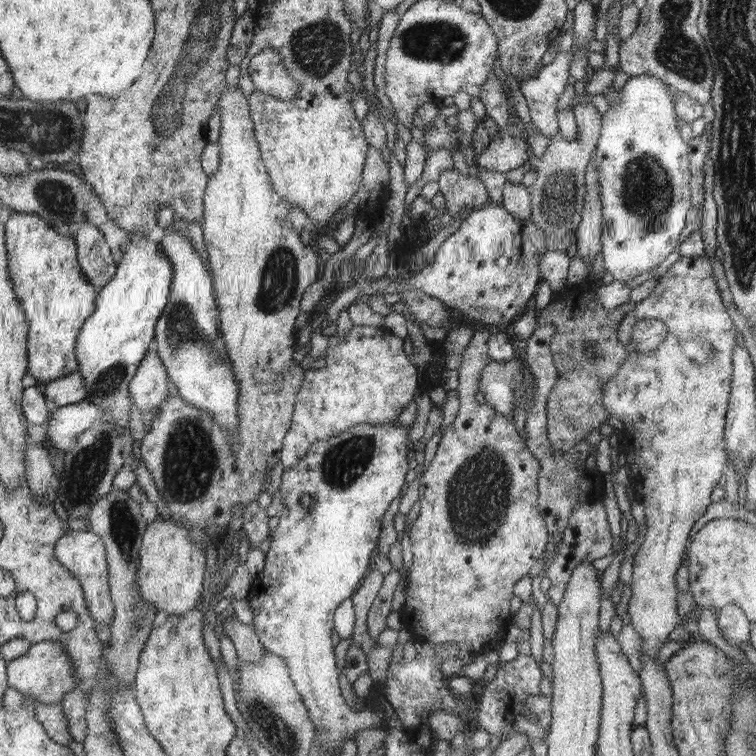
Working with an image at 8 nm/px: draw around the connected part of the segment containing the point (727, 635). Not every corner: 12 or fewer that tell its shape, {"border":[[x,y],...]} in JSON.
{"border":[[728,605],[717,616],[728,644],[741,650],[750,642],[752,623],[740,606]]}

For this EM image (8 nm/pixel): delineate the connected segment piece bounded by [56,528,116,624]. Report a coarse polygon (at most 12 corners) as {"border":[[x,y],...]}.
{"border":[[89,528],[57,543],[59,562],[81,582],[90,617],[114,610],[108,550]]}

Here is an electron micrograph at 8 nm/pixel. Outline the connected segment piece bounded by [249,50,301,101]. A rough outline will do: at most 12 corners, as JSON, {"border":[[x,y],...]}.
{"border":[[262,50],[249,71],[254,87],[288,101],[301,90],[280,56]]}

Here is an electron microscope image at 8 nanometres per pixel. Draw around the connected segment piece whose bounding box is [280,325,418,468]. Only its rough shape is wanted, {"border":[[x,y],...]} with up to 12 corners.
{"border":[[354,325],[302,377],[280,459],[394,423],[418,390],[404,340]]}

